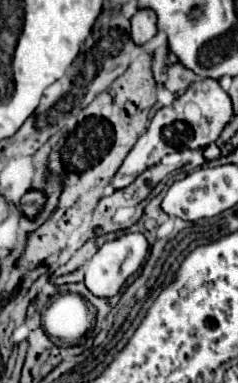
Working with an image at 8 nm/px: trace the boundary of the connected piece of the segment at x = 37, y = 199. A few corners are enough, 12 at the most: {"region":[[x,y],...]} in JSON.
{"region":[[27,190],[21,198],[21,212],[35,220],[47,196],[41,190]]}

